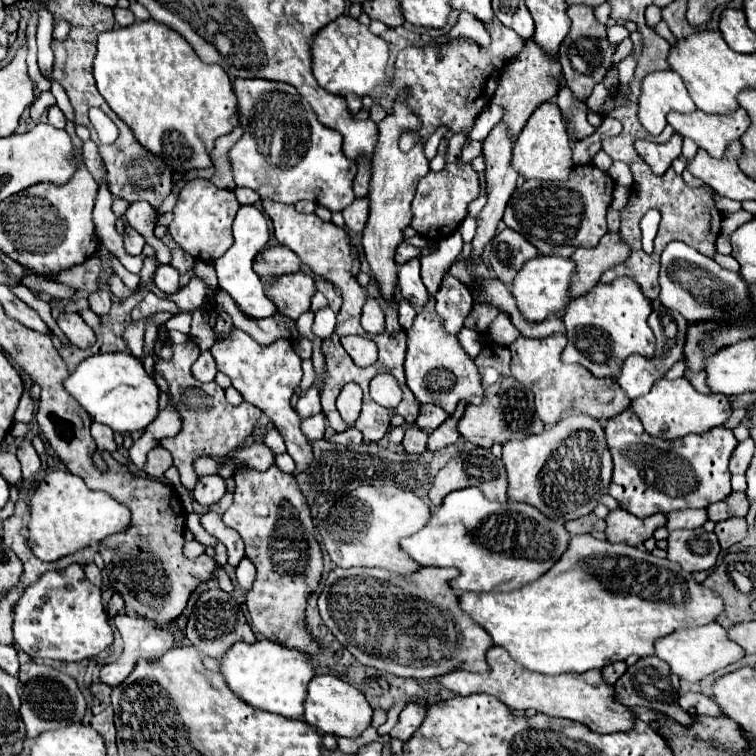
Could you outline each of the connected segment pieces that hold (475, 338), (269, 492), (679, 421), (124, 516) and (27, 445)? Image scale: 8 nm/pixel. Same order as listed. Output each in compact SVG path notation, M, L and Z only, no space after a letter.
M463 327L460 333L458 333L458 339L466 353L468 353L473 359L476 358L484 347L482 336L478 332L465 327Z
M272 465L266 471L242 469L234 475L234 481L236 481L234 503L226 509L222 521L240 533L246 545L246 557L256 565L256 579L252 591L246 595L246 605L252 617L252 625L270 641L302 651L306 655L314 655L318 653L318 643L314 643L312 637L304 631L304 609L310 593L316 591L322 575L322 551L314 537L306 497L300 493L294 477L282 473L276 465Z
M680 377L674 381L658 379L652 385L650 393L632 401L632 407L634 407L634 413L640 417L646 433L652 437L660 437L660 439L662 437L678 439L688 433L706 433L712 427L724 425L724 421L732 415L732 407L728 403L726 395L698 393L686 377Z
M52 471L36 489L30 503L28 545L40 561L58 561L84 547L98 545L104 537L122 533L130 527L130 511L104 491L92 491L86 483L68 473Z
M24 439L20 443L16 455L18 455L18 461L22 463L22 475L24 475L24 479L28 479L30 475L36 475L38 473L38 469L40 469L40 457L34 451L30 439Z

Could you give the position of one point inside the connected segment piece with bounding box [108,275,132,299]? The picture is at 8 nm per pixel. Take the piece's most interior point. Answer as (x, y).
(117, 287)

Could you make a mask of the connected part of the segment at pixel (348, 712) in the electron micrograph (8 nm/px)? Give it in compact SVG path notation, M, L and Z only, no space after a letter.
M314 675L308 683L308 695L304 701L304 721L322 733L334 733L338 737L358 737L372 721L372 709L364 695L352 685L332 675Z

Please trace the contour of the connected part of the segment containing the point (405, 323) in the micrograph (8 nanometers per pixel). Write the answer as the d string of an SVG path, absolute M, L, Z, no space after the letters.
M402 299L400 301L400 325L404 327L404 329L408 329L410 325L412 325L412 321L414 321L414 315L416 315L416 309L406 301L406 299Z

